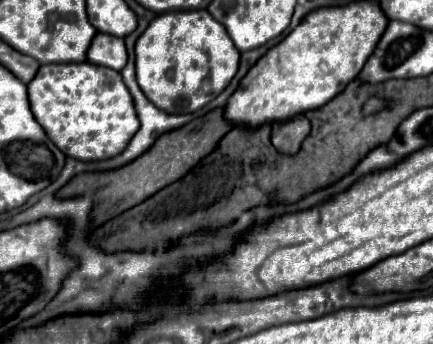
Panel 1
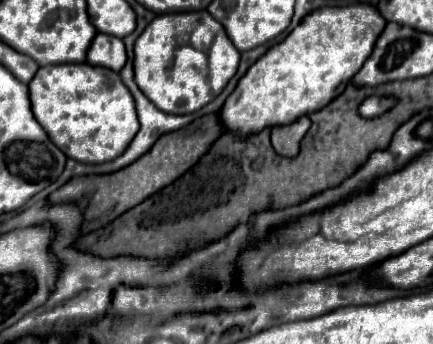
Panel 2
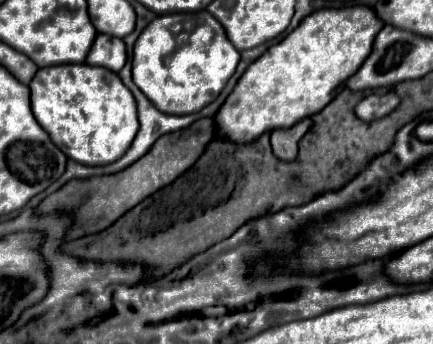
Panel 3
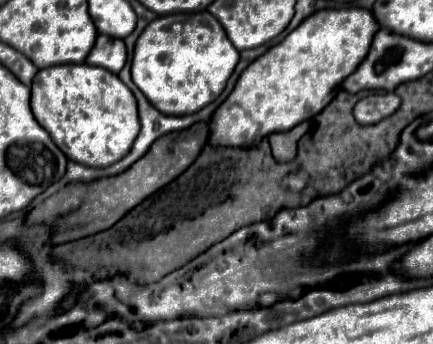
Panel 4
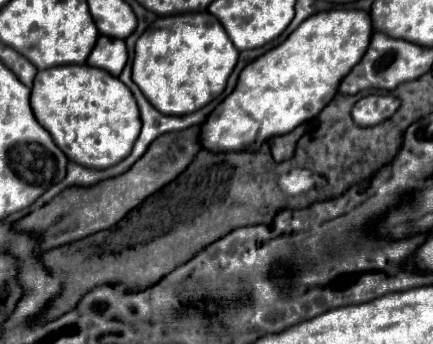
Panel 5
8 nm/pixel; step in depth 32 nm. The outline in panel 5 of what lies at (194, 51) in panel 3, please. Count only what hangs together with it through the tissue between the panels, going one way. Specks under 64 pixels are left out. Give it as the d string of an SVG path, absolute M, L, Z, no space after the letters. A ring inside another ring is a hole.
M190 12L190 14L160 16L144 30L144 34L136 42L132 80L144 92L144 96L148 96L148 100L152 100L156 108L160 108L160 112L182 116L182 114L192 114L210 104L214 98L218 98L226 88L226 80L232 74L236 62L238 62L238 50L234 48L232 40L228 40L224 26L212 14Z

